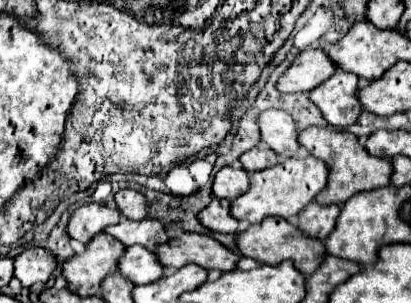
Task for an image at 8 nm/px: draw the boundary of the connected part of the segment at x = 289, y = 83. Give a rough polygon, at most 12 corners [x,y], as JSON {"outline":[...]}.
{"outline":[[321,49],[301,51],[277,91],[311,91],[335,73]]}

